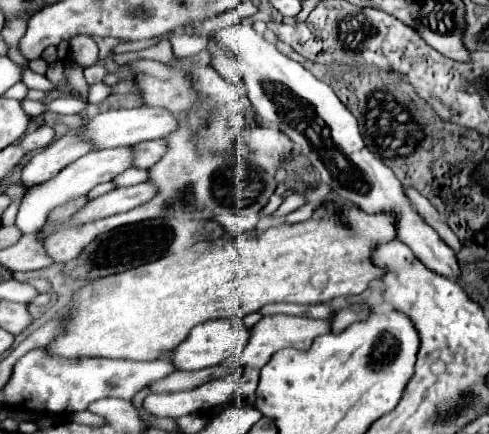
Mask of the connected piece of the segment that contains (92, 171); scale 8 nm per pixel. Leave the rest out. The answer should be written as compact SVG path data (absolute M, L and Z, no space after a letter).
M120 146L120 148L108 148L108 150L94 150L90 152L88 156L82 156L80 160L72 162L68 168L64 168L56 178L32 188L22 204L20 204L20 210L18 210L18 216L16 216L16 226L22 234L30 234L30 232L40 232L44 222L46 222L46 214L68 202L70 198L76 198L76 196L84 196L88 194L96 184L100 182L108 182L108 180L114 180L118 174L122 174L124 170L132 168L134 166L134 152L136 148L134 146Z

